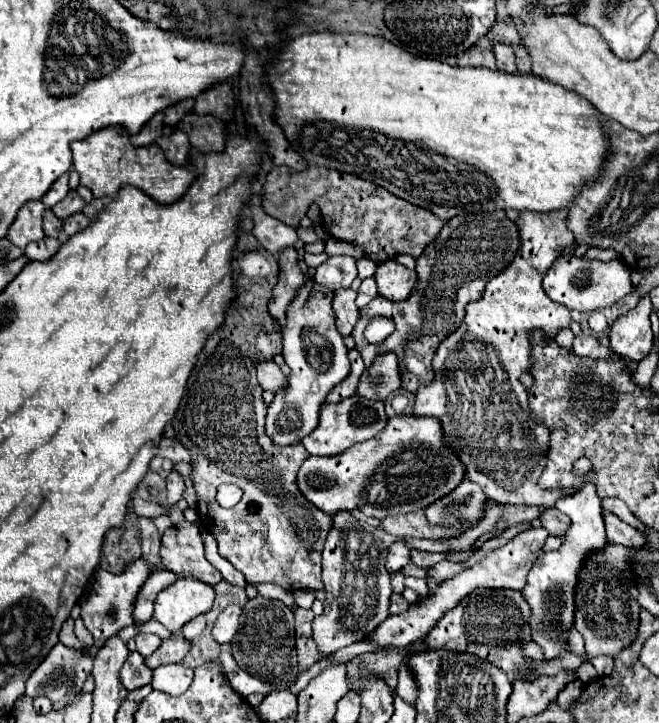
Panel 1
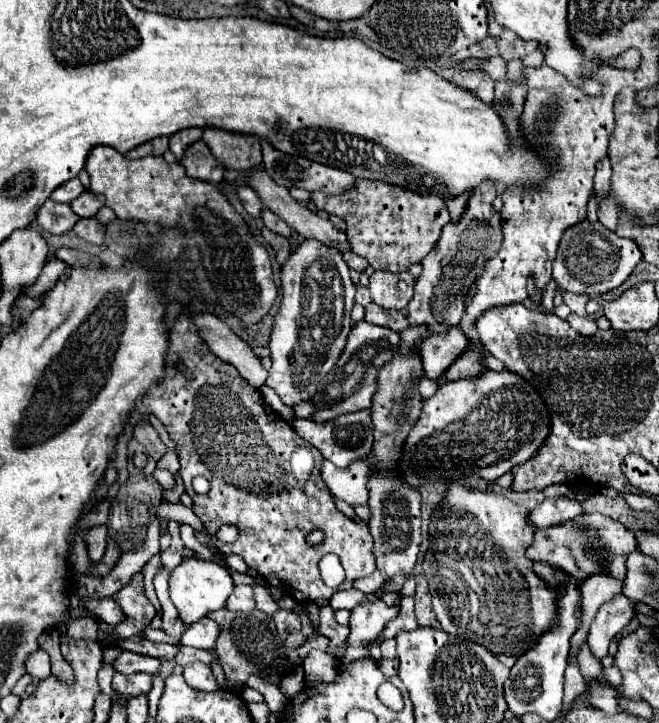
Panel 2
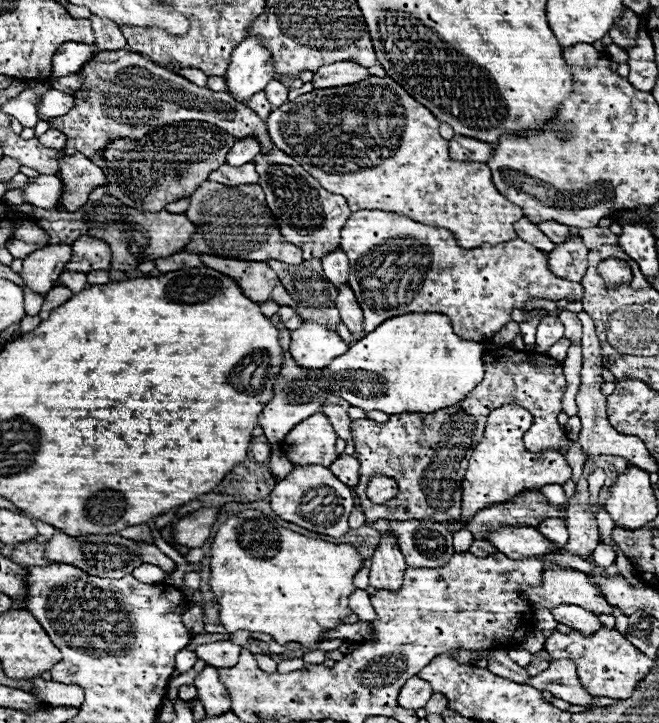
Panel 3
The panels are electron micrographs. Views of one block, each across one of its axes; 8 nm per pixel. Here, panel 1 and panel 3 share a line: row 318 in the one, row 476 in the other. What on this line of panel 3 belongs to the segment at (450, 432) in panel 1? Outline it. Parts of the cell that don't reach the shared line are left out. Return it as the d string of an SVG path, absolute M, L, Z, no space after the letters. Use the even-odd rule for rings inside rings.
M516 404L500 406L488 416L484 438L476 444L462 480L462 518L472 518L478 510L482 510L482 506L506 502L526 490L538 490L546 484L564 484L572 476L572 468L560 452L546 450L534 454L526 450L522 436L530 424L532 414Z

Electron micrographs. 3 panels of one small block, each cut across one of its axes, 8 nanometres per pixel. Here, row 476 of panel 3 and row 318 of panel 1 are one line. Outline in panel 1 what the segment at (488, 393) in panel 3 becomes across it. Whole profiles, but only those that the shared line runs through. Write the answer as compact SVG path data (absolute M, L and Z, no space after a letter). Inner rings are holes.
M504 210L450 218L438 232L436 240L430 242L430 246L426 246L422 256L416 260L418 282L412 294L402 302L390 302L384 296L376 296L360 310L360 320L352 336L364 364L370 366L382 352L396 352L400 358L406 352L436 352L438 344L462 324L464 306L482 296L486 282L512 262L518 248L518 228L512 220L508 220ZM374 316L386 316L396 324L396 330L380 344L368 344L362 334Z

